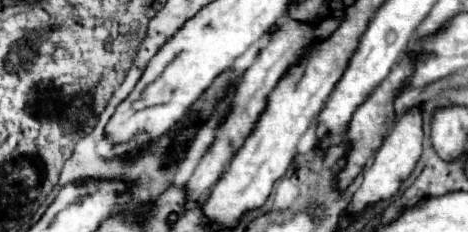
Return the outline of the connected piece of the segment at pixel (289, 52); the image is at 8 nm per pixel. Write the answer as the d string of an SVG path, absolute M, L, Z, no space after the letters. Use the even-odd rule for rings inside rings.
M283 21L281 27L273 33L269 45L259 53L259 57L255 59L255 63L241 75L239 85L237 85L237 93L231 99L233 111L227 117L227 121L219 127L219 133L215 133L215 145L211 145L211 149L203 155L203 159L199 161L193 177L185 183L187 187L187 205L195 205L199 199L207 197L207 193L211 191L211 187L219 181L219 177L225 173L227 165L231 163L233 153L243 145L245 137L251 133L251 129L255 127L255 121L259 119L259 115L263 113L265 105L267 105L267 97L271 93L271 89L277 85L277 81L283 77L283 73L287 71L289 65L293 65L301 55L303 55L303 45L307 45L307 37L311 37L311 23L297 23L297 21Z

